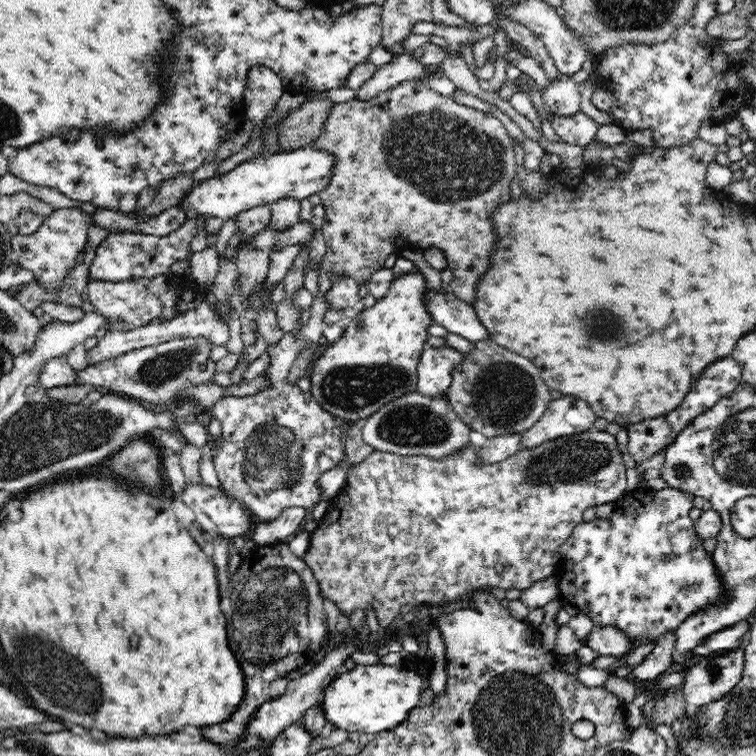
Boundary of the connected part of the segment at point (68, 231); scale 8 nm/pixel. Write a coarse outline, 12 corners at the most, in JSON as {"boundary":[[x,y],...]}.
{"boundary":[[54,209],[10,239],[14,262],[49,292],[85,249],[94,217]]}

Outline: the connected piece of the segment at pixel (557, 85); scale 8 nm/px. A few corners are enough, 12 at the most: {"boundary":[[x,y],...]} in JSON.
{"boundary":[[566,74],[551,81],[542,94],[550,112],[574,116],[581,96]]}

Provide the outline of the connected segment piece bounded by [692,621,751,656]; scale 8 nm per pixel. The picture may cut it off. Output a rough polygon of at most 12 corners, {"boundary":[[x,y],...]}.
{"boundary":[[748,621],[711,635],[692,654],[712,656],[741,648]]}

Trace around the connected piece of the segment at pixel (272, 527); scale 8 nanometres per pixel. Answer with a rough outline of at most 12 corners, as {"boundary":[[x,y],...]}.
{"boundary":[[286,508],[257,525],[259,545],[287,543],[303,530],[310,509]]}

